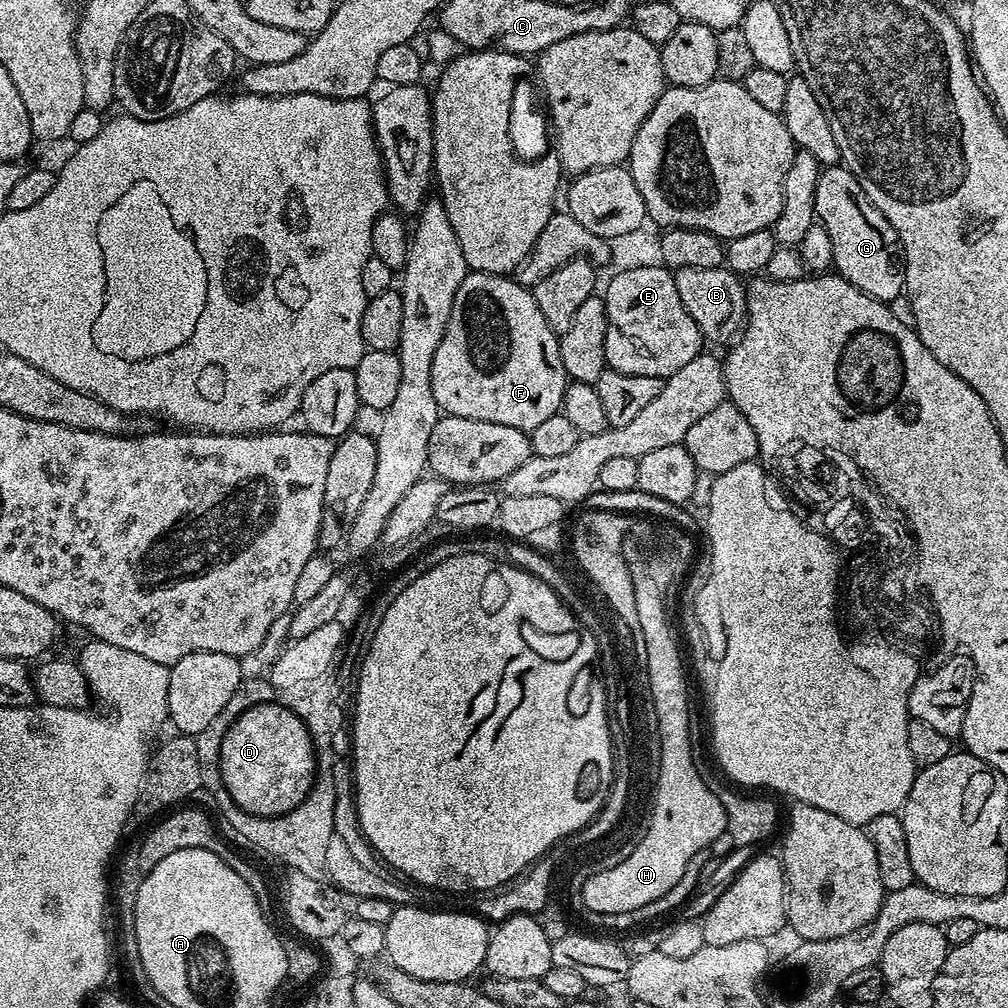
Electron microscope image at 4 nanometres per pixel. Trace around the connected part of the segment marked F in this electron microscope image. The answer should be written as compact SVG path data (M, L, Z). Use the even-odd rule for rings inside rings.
M469 271L468 277L454 294L450 322L438 351L434 354L432 389L441 413L482 422L498 422L531 432L545 418L557 415L564 403L569 378L562 366L560 336L538 310L533 289L524 288L511 275L495 276L489 272Z

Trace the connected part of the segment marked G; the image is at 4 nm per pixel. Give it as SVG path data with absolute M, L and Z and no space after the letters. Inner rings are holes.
M843 166L825 167L818 178L814 206L818 223L826 228L827 234L830 234L833 247L831 267L840 277L846 282L858 286L858 290L870 294L876 300L890 302L901 296L904 292L904 261L900 239L894 226L890 226L890 222L886 222L882 210L878 210L878 206L874 206L874 202L870 202L870 198L866 198L866 190L862 190L858 178L854 178L852 171Z

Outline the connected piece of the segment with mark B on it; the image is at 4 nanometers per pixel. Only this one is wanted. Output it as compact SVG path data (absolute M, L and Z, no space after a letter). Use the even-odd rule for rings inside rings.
M686 266L675 269L674 275L678 286L678 298L682 298L682 306L686 306L686 314L694 318L705 341L713 340L716 344L722 343L723 340L731 341L743 329L748 311L748 297L745 281L736 273L726 266L714 269Z

